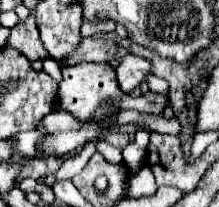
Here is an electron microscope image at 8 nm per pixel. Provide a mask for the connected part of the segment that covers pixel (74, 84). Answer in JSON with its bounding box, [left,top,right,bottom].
[55,63,167,121]

